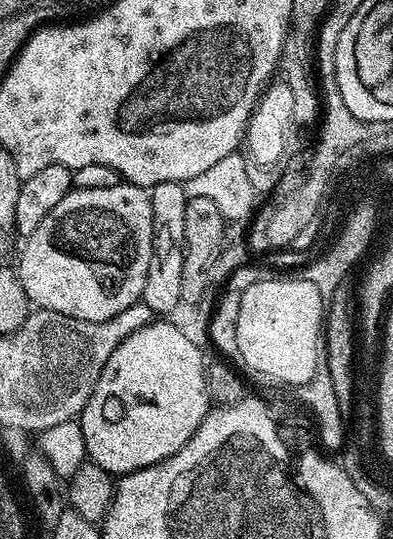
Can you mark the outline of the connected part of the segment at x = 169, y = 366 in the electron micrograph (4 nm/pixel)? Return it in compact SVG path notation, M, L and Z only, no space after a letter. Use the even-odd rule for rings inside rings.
M152 322L129 334L129 338L125 338L125 342L113 350L93 386L93 394L89 394L89 402L85 402L83 412L77 419L81 434L85 434L88 461L118 478L177 454L177 450L181 450L189 438L193 438L197 426L201 426L212 407L211 395L207 393L204 349L193 346L193 342L183 337L177 331L177 326L170 322Z

